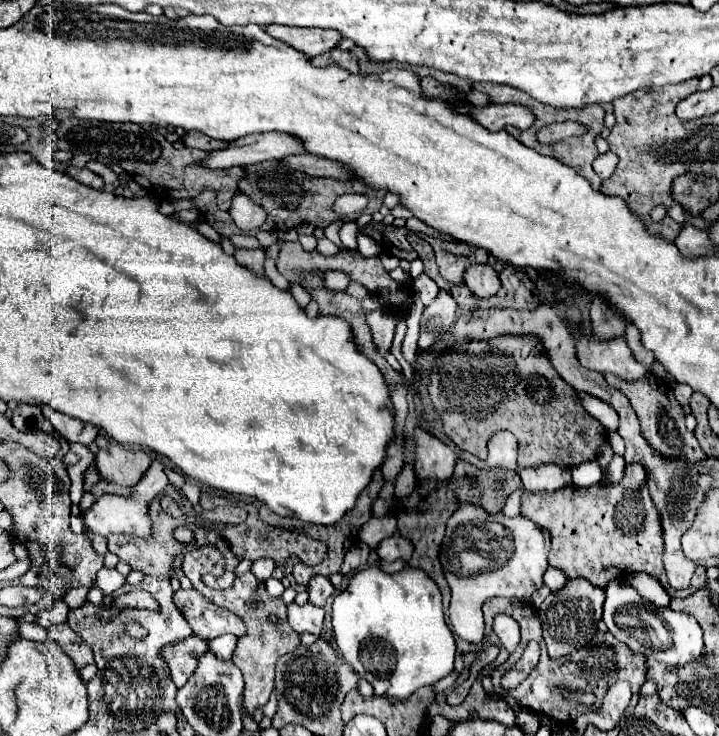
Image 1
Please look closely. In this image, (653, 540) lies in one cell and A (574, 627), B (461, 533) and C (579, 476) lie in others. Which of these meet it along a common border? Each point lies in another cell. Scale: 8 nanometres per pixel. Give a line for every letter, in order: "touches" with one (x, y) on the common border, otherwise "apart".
A: touches (588, 580)
B: touches (543, 529)
C: touches (586, 486)

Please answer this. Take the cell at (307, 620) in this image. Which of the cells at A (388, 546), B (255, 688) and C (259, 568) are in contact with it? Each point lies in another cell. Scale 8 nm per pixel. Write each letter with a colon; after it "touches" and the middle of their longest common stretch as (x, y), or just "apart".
A: apart
B: touches (289, 622)
C: apart

